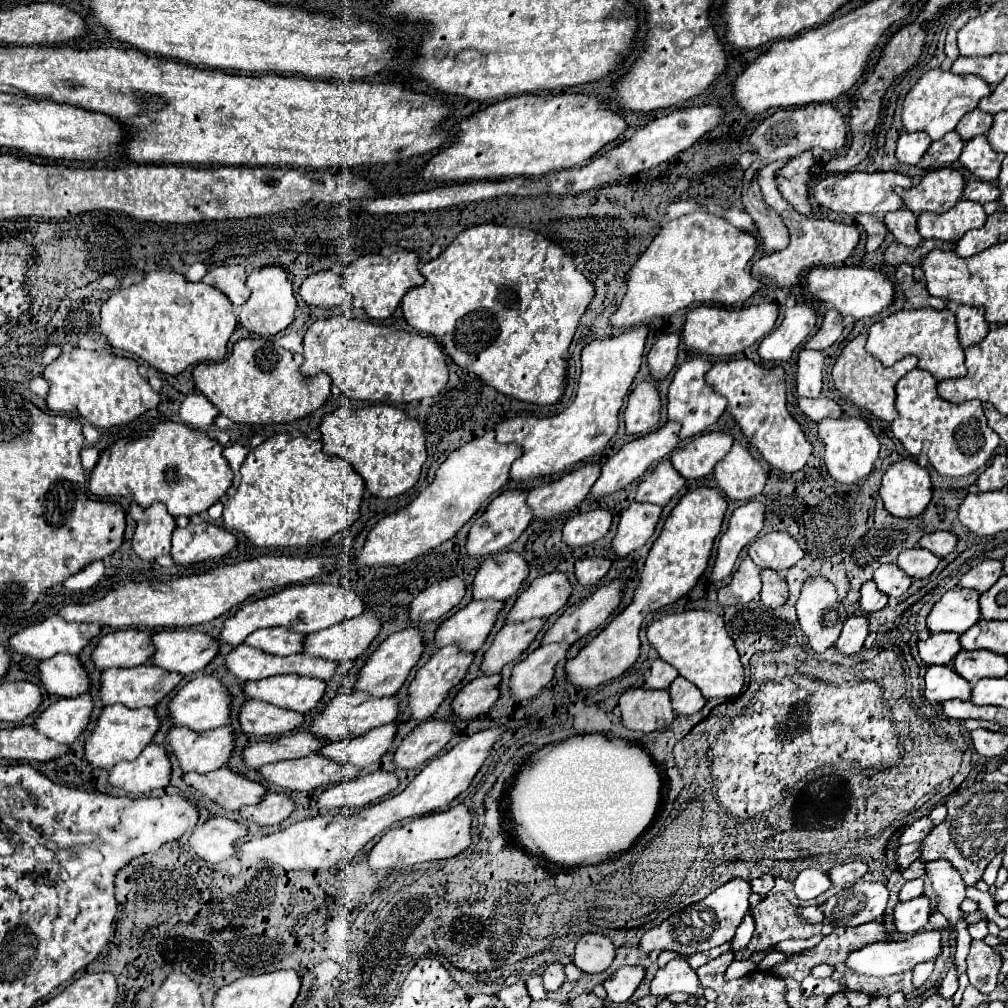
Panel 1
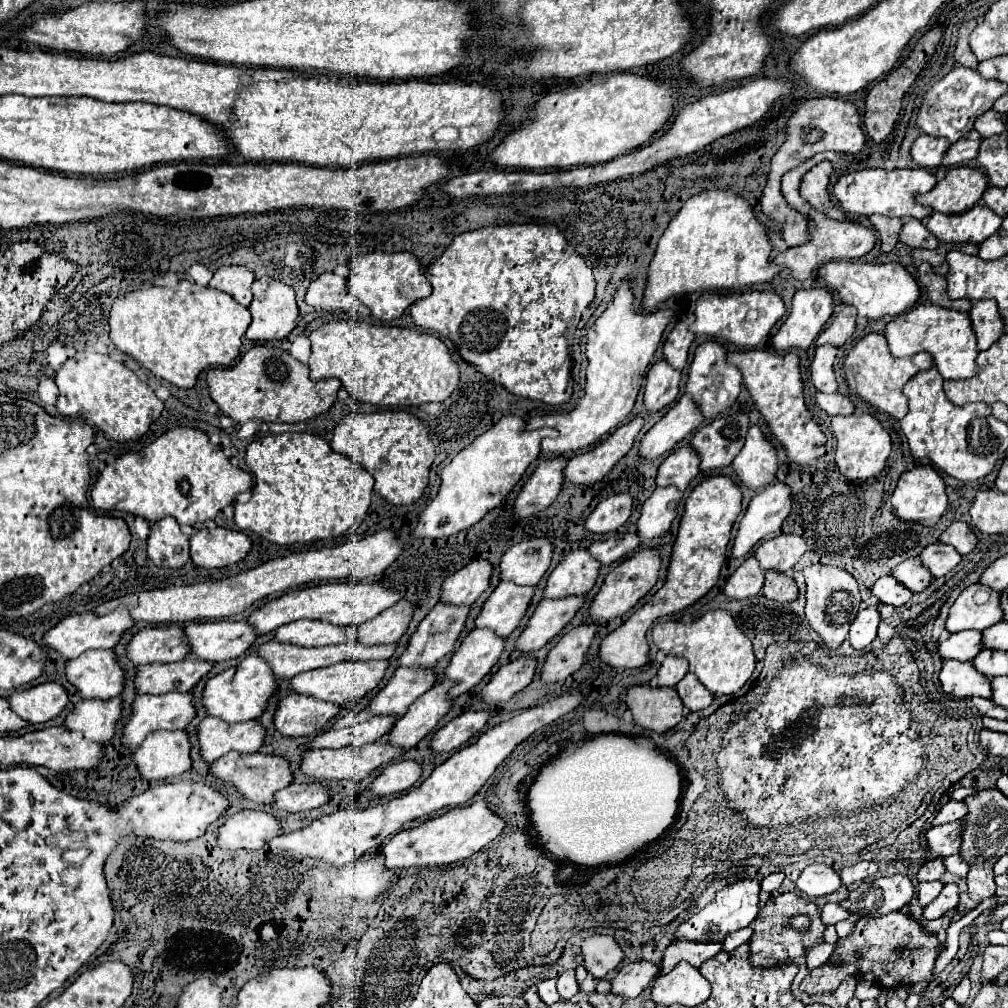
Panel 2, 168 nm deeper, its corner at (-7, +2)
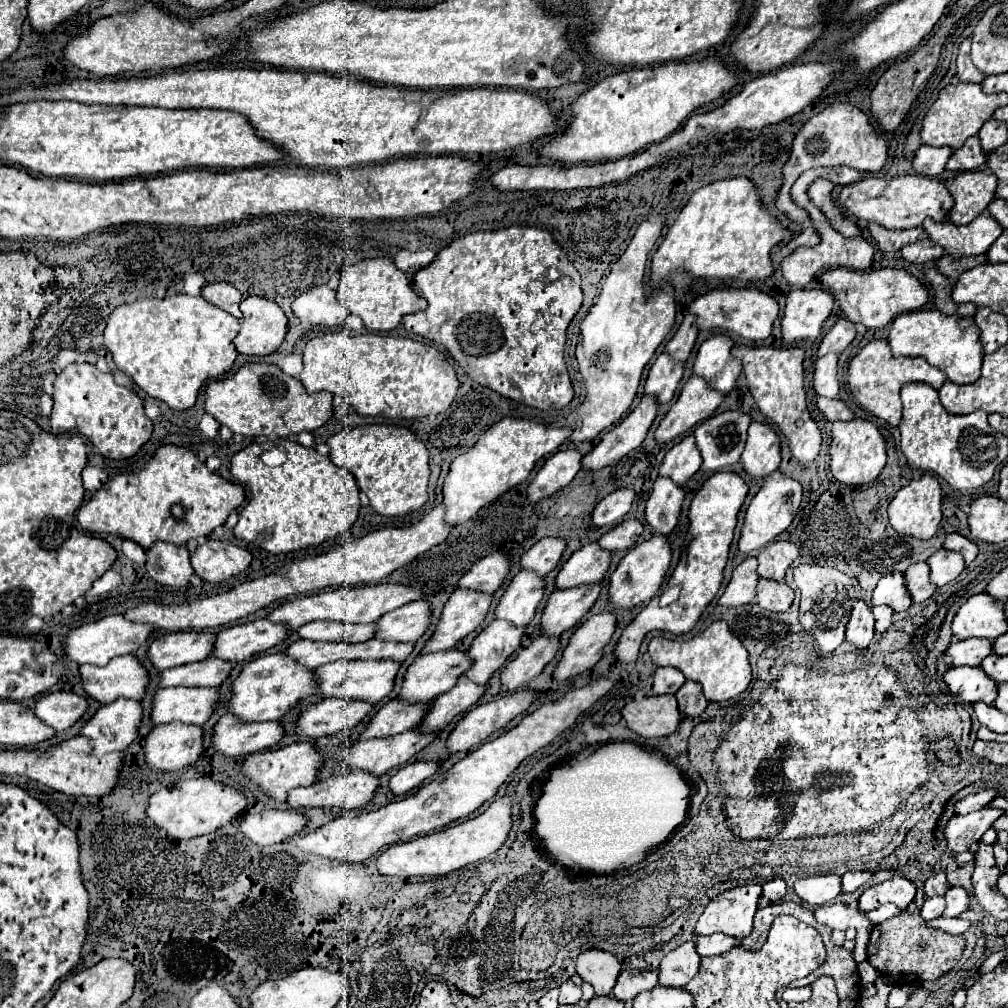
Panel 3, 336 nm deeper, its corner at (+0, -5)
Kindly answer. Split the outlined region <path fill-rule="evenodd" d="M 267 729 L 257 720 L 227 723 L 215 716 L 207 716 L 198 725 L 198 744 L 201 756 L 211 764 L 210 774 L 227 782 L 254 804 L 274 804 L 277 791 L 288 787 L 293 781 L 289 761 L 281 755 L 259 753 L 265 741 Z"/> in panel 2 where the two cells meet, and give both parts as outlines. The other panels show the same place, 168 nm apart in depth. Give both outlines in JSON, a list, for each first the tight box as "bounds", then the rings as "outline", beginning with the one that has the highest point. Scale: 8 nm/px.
[{"bounds":[198,716,267,764],"outline":[[[207,716],[198,725],[198,744],[201,756],[212,764],[231,752],[256,753],[265,741],[267,729],[257,720],[227,723],[215,716]]]},{"bounds":[210,751,293,804],"outline":[[[231,751],[211,764],[210,774],[213,779],[218,778],[227,782],[245,798],[254,804],[274,804],[277,791],[288,787],[293,781],[293,773],[289,769],[289,761],[281,755],[263,753],[239,753]]]}]

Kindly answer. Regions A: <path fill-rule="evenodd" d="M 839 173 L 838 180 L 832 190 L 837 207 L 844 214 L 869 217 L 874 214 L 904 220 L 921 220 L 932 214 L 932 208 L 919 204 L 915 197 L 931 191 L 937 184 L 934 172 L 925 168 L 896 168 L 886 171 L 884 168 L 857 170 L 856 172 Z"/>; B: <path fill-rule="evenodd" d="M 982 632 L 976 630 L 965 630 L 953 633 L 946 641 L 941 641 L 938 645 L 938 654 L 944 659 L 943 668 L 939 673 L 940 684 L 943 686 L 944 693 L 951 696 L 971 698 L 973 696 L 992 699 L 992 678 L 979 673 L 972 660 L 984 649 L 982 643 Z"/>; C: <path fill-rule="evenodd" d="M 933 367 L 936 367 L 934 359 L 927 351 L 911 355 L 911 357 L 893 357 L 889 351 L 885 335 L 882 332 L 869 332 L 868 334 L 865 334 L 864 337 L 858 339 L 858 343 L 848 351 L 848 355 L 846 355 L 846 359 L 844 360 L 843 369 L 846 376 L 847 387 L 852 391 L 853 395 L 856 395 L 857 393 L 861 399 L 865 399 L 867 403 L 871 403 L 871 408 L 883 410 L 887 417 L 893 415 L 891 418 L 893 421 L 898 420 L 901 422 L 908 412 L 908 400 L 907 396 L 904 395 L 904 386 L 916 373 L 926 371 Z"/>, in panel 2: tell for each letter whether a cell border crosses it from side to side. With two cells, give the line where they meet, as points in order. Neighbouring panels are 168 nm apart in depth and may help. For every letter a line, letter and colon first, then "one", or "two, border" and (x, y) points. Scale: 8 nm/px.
A: one
B: two, border (944, 660), (958, 661), (971, 661)
C: one

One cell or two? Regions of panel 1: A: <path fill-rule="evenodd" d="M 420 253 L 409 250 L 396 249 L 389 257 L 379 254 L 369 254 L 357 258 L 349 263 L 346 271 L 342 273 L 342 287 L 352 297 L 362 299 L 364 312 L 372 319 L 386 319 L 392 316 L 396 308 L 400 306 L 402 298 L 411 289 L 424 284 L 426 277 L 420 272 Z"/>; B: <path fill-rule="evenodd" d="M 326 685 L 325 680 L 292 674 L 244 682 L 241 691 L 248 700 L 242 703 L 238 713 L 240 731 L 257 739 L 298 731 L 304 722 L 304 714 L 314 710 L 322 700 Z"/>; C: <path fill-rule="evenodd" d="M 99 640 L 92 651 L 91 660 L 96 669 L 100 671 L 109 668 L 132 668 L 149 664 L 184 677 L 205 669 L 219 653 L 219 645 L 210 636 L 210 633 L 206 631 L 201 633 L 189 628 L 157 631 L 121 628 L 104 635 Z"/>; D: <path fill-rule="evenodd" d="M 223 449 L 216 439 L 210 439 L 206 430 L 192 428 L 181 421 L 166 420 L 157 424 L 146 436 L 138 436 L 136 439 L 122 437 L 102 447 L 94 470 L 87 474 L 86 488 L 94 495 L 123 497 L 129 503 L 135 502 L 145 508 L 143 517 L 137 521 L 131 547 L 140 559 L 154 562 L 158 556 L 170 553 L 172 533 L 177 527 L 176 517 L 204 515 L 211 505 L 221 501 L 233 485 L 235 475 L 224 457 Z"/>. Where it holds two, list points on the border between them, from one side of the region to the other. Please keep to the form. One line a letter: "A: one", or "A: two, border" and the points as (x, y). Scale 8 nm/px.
A: one
B: two, border (248, 700), (264, 700), (276, 706), (303, 714)
C: two, border (152, 631), (150, 634), (152, 650), (148, 657), (149, 663)
D: two, border (145, 508), (152, 502), (159, 501), (174, 518)

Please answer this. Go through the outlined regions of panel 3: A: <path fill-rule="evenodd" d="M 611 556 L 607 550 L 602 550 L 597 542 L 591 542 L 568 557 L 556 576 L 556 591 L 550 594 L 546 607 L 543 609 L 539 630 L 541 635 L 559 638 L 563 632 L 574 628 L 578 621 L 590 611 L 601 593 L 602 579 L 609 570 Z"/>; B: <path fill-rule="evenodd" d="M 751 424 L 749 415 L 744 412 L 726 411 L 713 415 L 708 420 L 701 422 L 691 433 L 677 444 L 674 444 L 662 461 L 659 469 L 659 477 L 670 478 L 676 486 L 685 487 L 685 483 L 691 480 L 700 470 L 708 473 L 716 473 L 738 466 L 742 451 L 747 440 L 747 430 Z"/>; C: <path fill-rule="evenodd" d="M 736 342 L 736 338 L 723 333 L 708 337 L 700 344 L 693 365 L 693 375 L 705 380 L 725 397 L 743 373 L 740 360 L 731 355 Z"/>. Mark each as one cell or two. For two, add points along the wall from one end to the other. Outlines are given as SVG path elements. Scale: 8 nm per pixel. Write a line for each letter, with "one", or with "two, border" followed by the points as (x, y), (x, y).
A: two, border (601, 582), (598, 581), (596, 583), (556, 590)
B: two, border (691, 433), (700, 454), (700, 469)
C: one

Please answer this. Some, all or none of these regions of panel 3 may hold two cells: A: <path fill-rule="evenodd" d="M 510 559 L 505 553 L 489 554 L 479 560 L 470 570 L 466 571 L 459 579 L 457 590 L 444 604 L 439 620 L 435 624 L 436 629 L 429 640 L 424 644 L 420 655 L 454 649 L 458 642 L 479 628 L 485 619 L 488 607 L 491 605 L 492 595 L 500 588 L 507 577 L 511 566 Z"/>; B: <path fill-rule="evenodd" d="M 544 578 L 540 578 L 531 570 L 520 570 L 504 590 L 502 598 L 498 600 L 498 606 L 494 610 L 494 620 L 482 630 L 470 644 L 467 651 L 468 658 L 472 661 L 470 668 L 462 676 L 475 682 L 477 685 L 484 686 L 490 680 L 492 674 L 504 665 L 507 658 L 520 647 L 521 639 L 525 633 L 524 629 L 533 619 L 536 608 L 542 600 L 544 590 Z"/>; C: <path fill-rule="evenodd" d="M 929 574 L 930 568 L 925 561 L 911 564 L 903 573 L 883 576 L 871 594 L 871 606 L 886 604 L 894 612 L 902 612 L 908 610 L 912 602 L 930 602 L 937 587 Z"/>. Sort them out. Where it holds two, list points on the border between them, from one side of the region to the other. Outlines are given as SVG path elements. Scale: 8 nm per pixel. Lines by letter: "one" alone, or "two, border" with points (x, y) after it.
A: two, border (457, 588), (474, 589), (491, 595)
B: two, border (494, 619), (506, 619), (512, 624), (524, 628)
C: two, border (903, 573), (903, 584), (912, 601)

